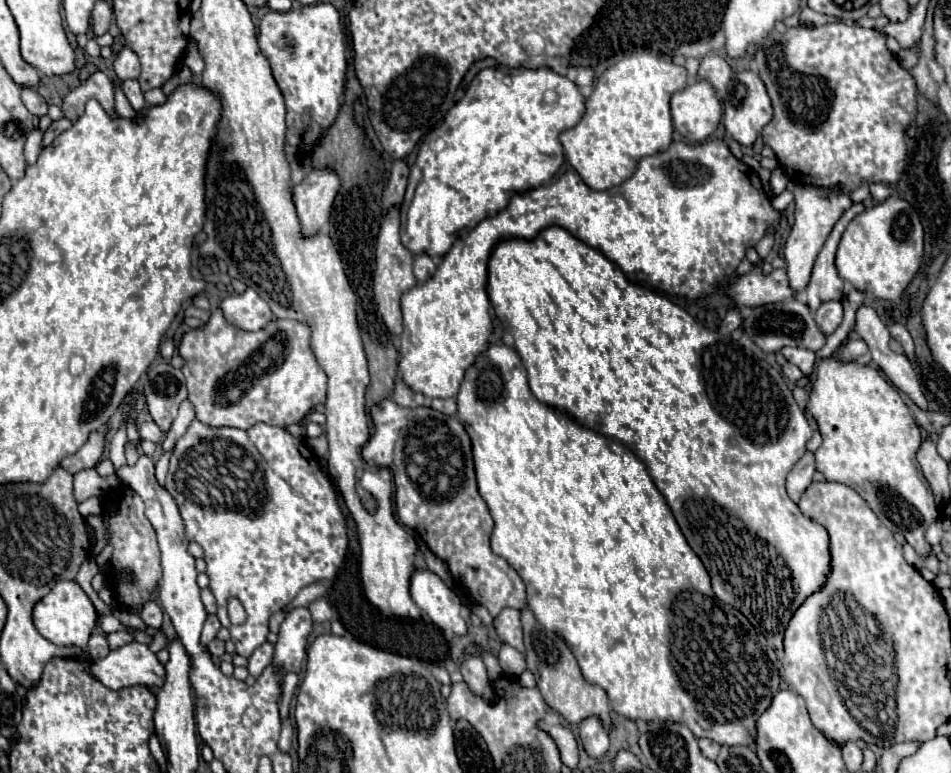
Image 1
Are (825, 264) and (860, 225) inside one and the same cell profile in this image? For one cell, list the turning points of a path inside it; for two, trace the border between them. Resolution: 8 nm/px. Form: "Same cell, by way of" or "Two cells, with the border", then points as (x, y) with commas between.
Two cells, with the border (847, 284), (839, 276), (839, 272), (837, 272), (835, 264), (837, 248), (849, 222), (855, 216), (862, 214), (868, 205)

